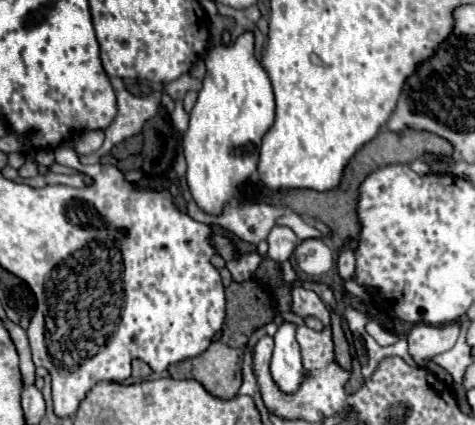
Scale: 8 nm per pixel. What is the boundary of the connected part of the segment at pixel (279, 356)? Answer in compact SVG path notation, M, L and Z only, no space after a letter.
M284 322L274 336L274 352L270 360L270 374L274 384L284 394L294 394L304 382L304 366L300 362L300 348L296 342L296 326Z

